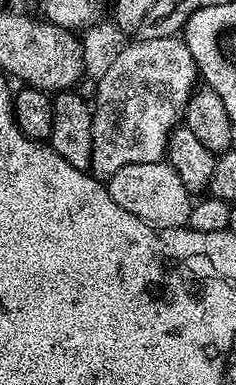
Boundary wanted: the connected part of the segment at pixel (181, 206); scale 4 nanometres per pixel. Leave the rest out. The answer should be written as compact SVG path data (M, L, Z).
M163 160L121 166L121 170L114 172L106 181L106 185L117 206L129 210L129 214L137 214L141 222L152 224L157 229L182 228L191 213L192 193L188 192L185 182L177 178L177 170Z

